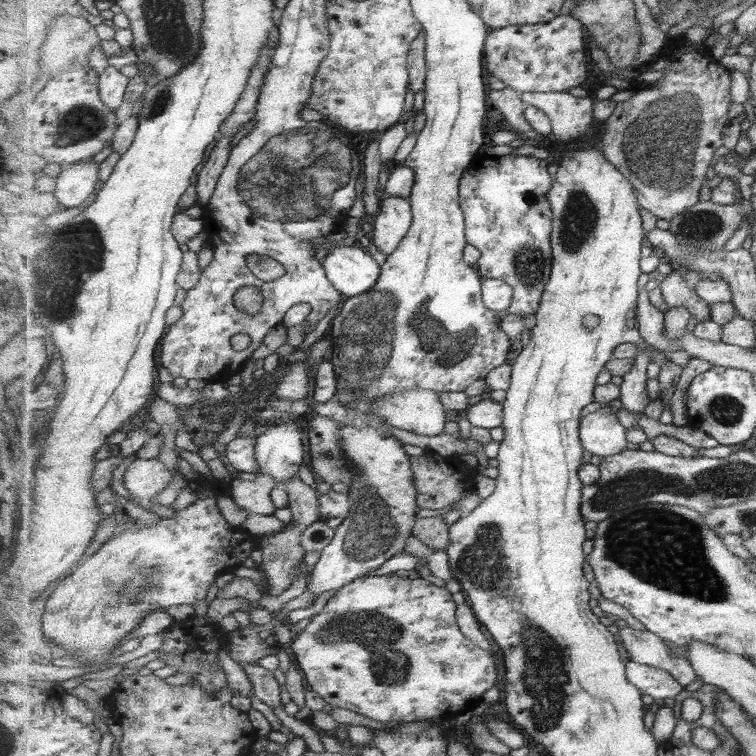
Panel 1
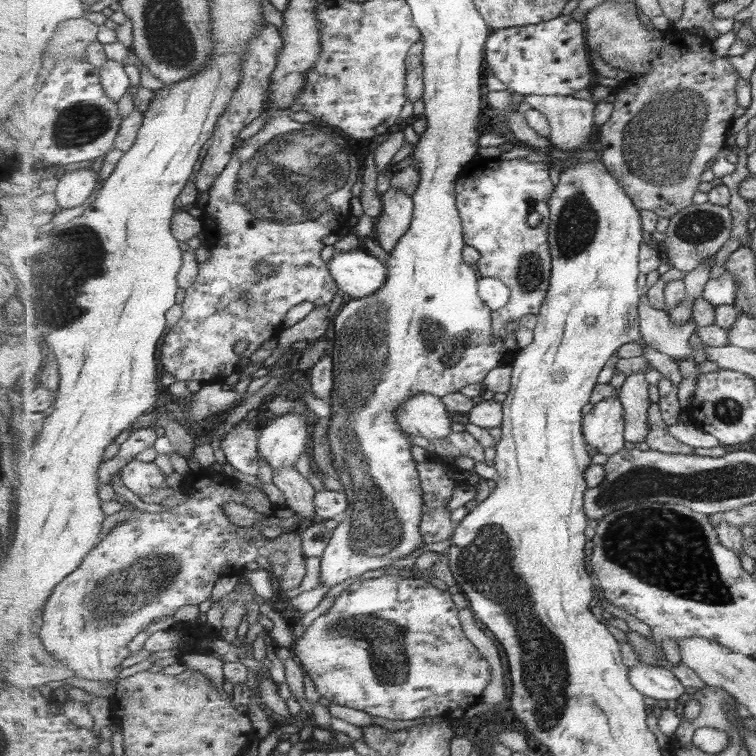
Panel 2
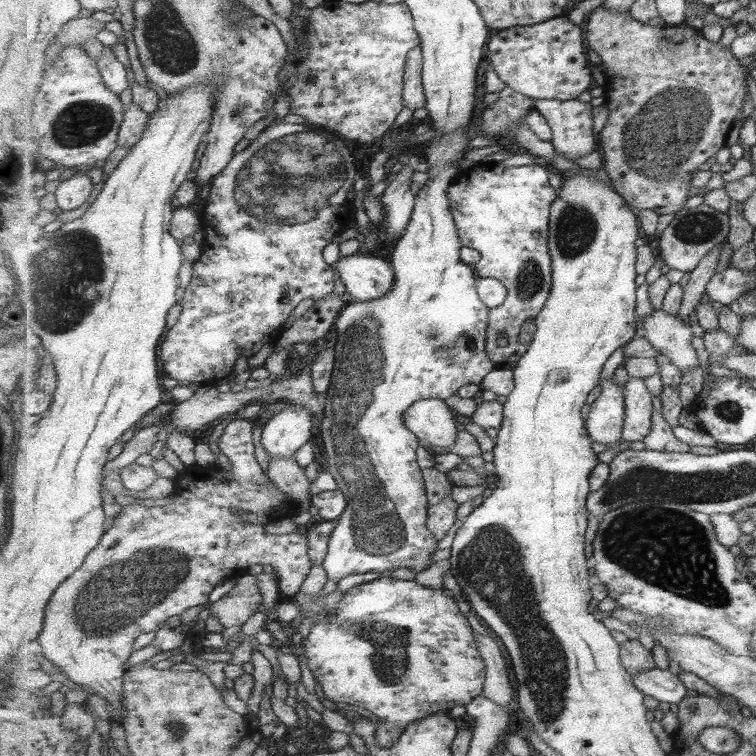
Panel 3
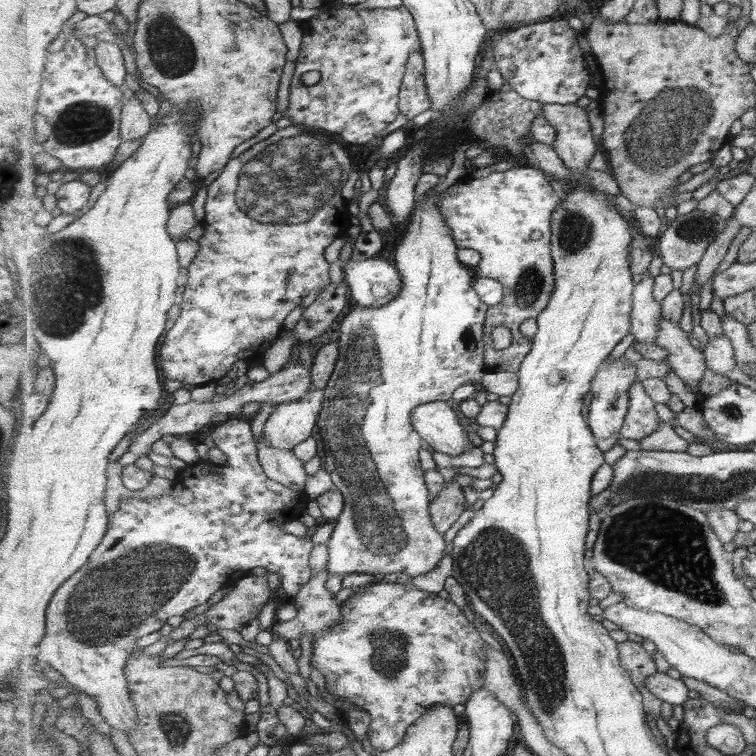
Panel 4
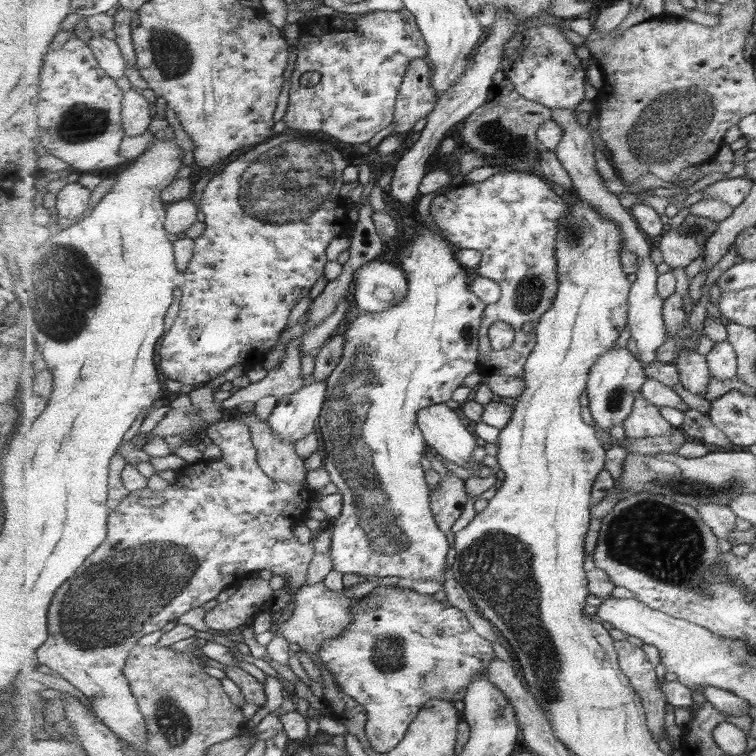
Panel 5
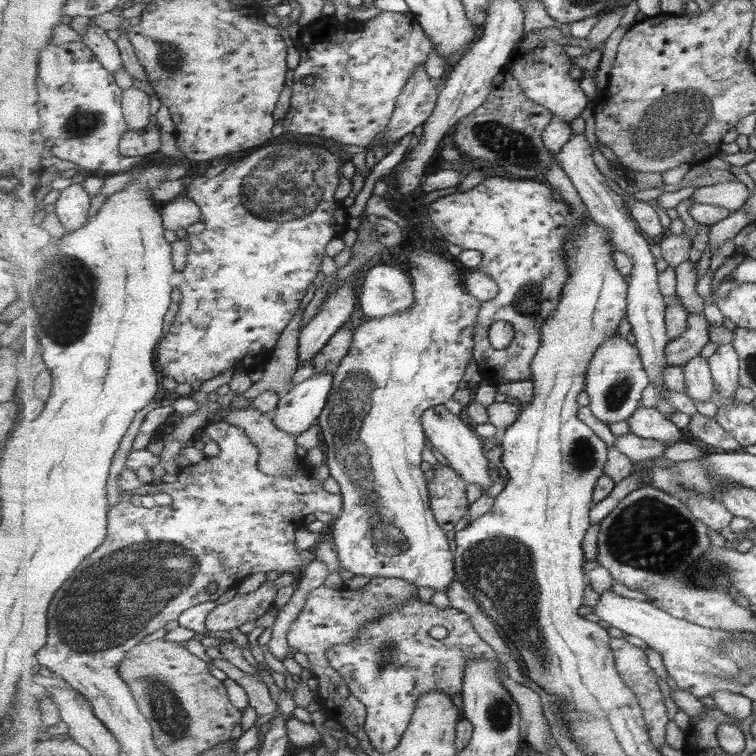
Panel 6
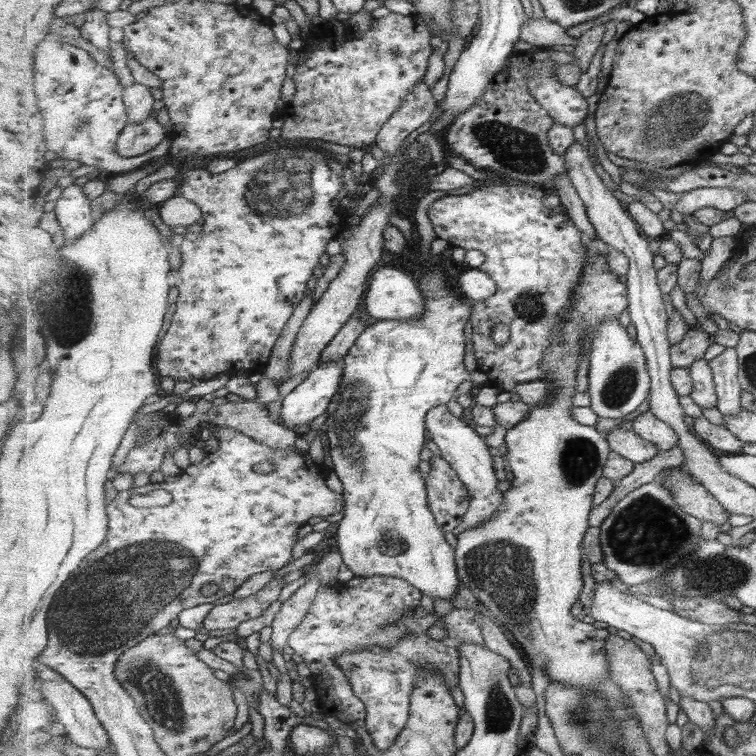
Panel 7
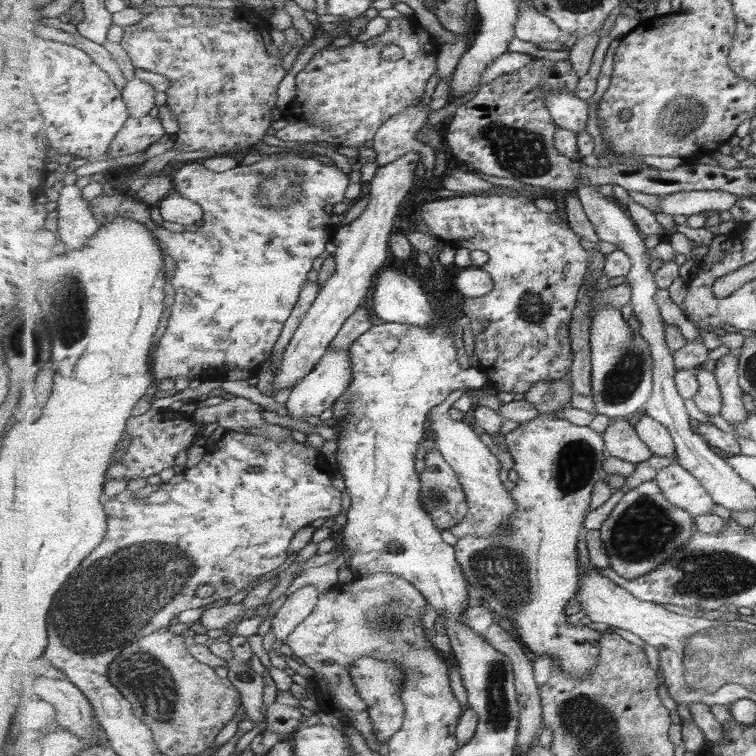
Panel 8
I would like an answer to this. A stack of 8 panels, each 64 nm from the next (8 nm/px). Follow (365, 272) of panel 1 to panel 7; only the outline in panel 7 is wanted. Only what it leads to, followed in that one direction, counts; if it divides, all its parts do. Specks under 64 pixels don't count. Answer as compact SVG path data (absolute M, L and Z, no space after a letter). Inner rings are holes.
M380 267L372 272L367 283L367 292L364 294L364 309L377 321L418 319L426 311L425 301L427 298L423 296L417 280L399 268Z

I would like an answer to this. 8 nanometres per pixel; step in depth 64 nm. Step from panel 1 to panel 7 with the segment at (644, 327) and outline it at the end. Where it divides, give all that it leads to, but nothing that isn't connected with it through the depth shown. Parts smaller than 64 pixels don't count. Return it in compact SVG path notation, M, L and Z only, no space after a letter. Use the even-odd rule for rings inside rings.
M701 359L689 368L693 390L691 396L701 408L717 408L718 394L710 361Z

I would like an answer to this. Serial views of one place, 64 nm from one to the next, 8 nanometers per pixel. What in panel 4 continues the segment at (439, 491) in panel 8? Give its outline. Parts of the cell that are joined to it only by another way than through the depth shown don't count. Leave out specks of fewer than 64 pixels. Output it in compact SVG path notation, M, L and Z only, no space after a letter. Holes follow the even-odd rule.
M456 480L449 482L446 490L443 490L438 498L431 500L430 504L430 513L433 516L435 528L441 534L453 528L453 524L459 520L463 510L465 510L463 487L459 486Z

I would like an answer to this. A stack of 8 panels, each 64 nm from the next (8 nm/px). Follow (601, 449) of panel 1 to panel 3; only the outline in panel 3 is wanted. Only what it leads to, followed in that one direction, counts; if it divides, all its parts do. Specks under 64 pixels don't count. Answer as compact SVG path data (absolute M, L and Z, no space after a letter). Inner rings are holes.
M613 375L600 381L601 393L591 404L587 414L586 426L589 437L596 443L617 448L622 438L626 420L624 386L613 382Z

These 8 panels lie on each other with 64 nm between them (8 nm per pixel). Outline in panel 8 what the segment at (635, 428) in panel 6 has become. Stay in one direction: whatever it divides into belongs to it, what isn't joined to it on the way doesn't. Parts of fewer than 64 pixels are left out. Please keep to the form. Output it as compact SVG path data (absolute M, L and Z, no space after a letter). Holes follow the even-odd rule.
M645 414L635 425L635 428L638 436L649 446L649 450L655 456L663 456L665 458L676 457L677 448L674 438L671 432L669 432L669 427L663 426L661 422Z

